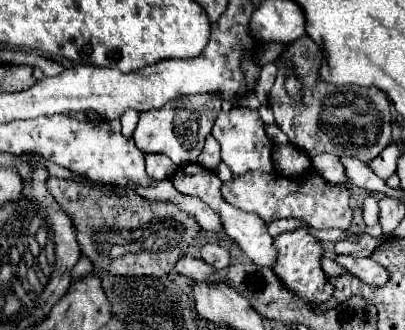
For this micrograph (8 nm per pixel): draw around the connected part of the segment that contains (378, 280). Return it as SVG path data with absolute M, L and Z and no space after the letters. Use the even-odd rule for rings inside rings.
M338 256L336 262L348 272L364 280L372 286L384 286L388 282L388 270L374 262L372 258L354 258L354 256Z

